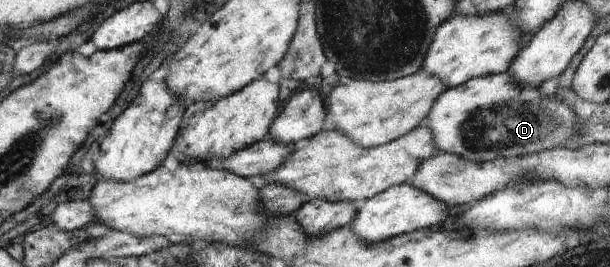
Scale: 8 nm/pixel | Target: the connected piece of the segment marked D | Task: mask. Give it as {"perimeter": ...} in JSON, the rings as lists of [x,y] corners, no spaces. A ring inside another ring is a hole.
{"perimeter":[[[508,74],[477,77],[461,86],[446,88],[432,104],[424,126],[427,126],[433,144],[438,152],[452,154],[459,158],[478,163],[494,161],[496,158],[518,157],[529,153],[538,153],[557,147],[578,148],[575,137],[581,134],[581,119],[562,103],[556,96],[541,96],[539,88],[525,88],[516,83]]]}

